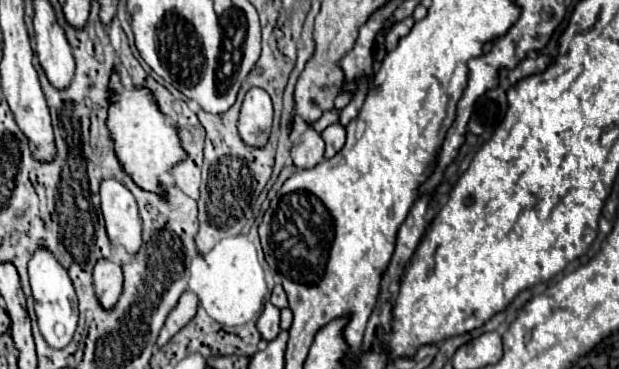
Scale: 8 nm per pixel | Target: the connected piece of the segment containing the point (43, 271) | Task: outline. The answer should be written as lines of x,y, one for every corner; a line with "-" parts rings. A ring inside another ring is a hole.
36,250
36,254
28,262
28,276
32,286
32,296
36,302
34,310
36,310
40,334
44,336
50,348
60,350
70,344
76,330
76,322
78,322
78,298
70,282
70,276
62,268
62,264
54,258
54,254
50,254
48,250

